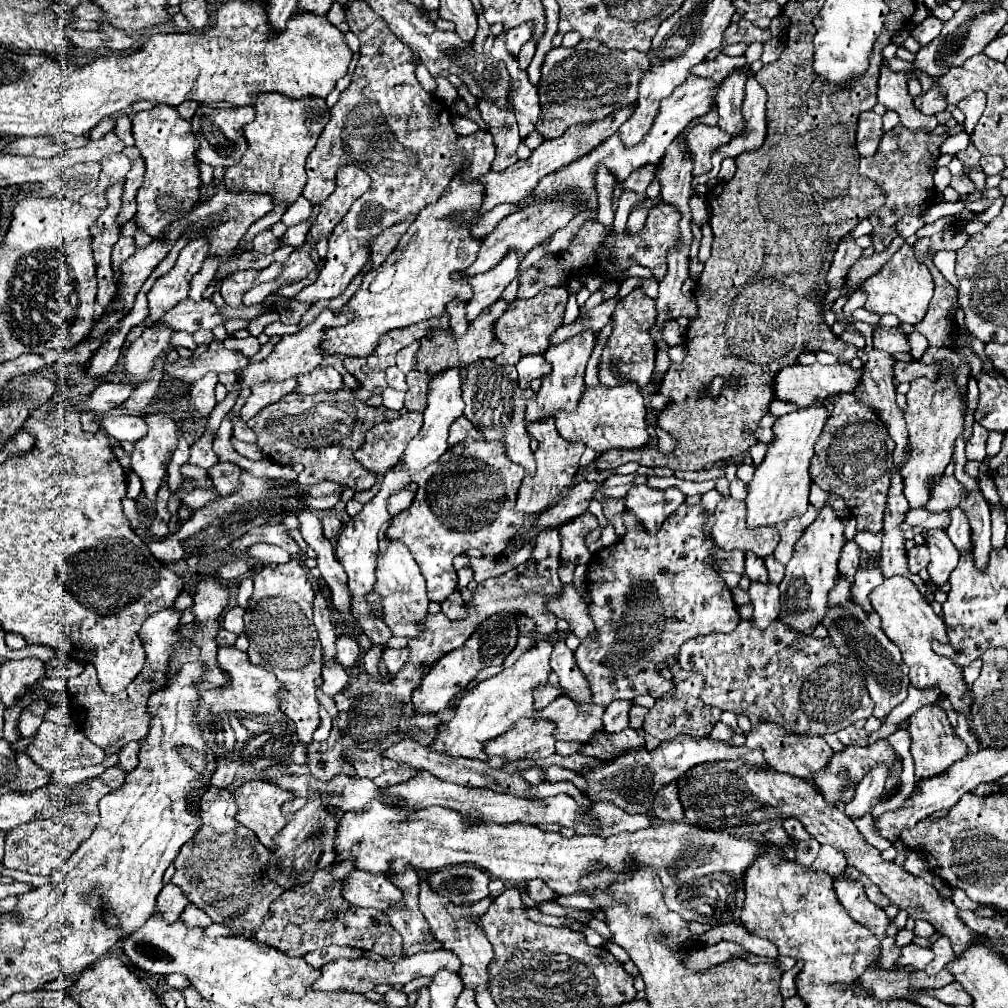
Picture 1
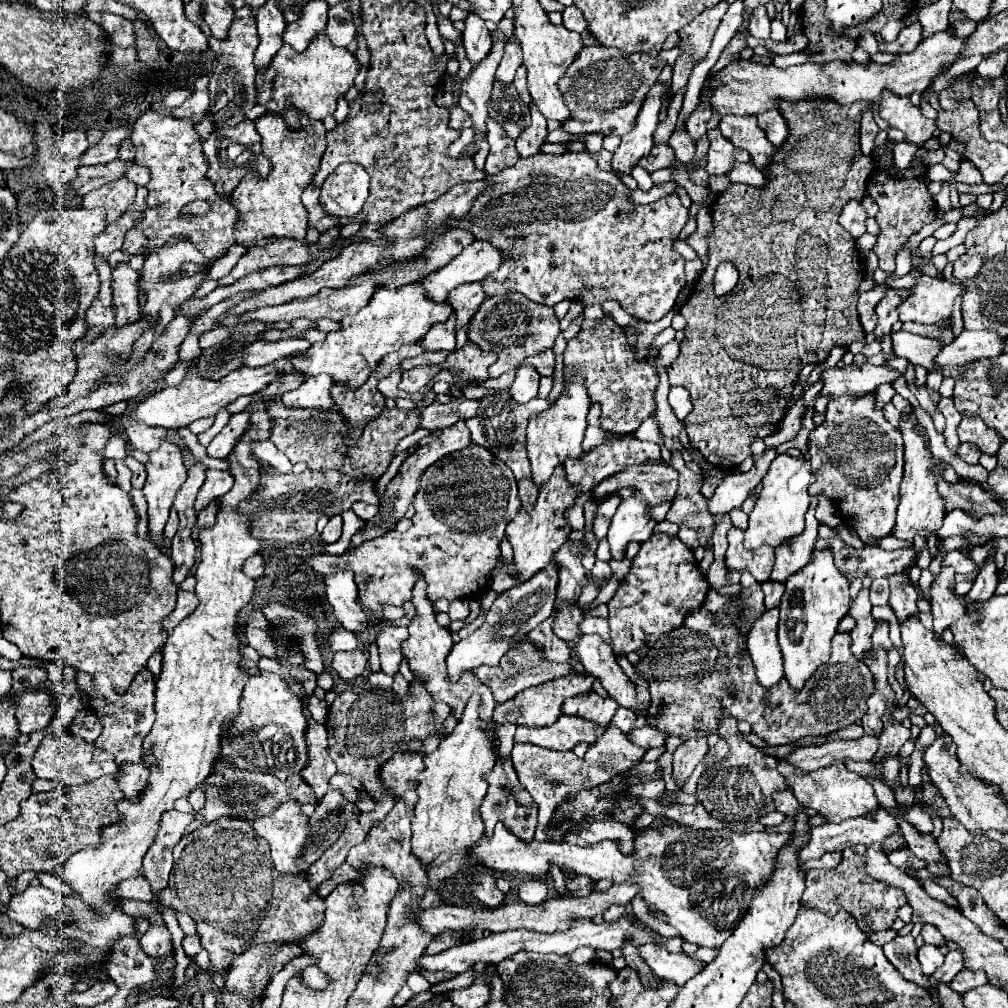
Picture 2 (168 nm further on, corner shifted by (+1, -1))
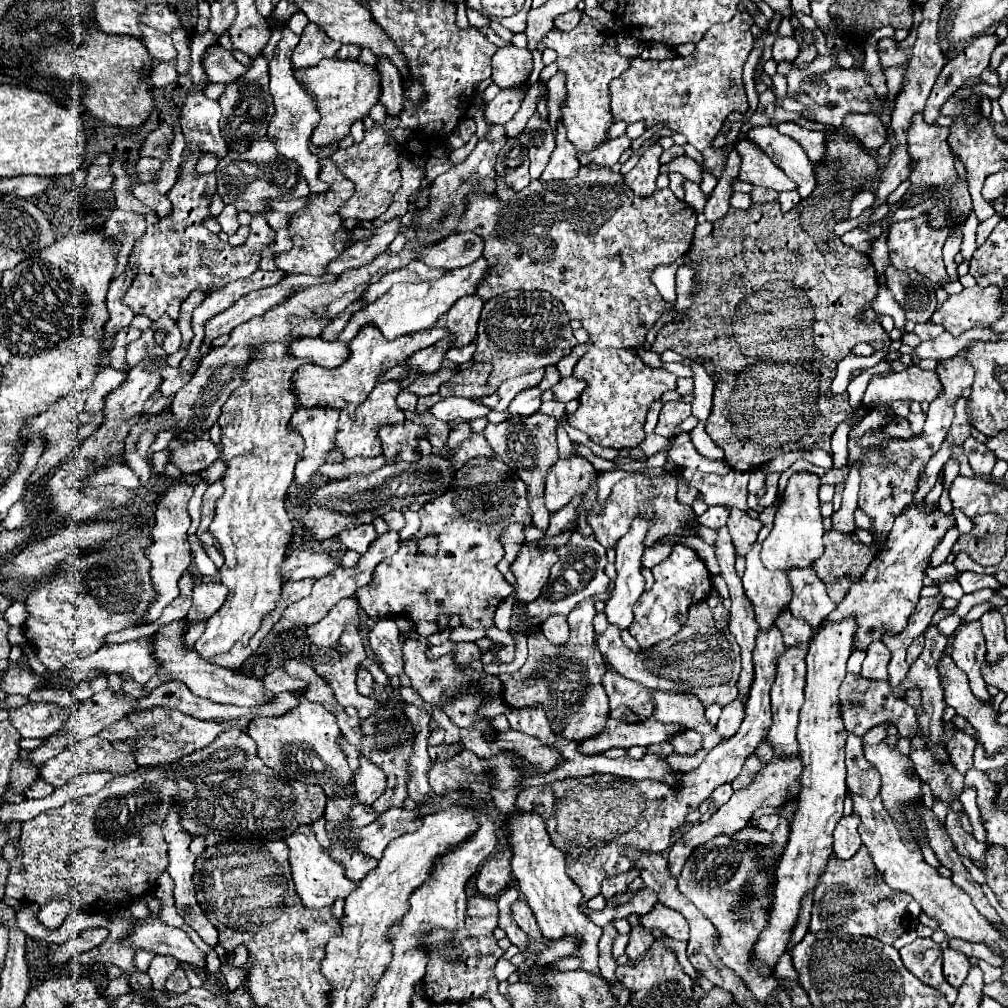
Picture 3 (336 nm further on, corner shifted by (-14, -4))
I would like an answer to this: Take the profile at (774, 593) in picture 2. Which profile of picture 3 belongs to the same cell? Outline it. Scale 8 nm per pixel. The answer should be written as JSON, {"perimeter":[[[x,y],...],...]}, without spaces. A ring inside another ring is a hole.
{"perimeter":[[[783,610],[783,614],[779,614],[775,624],[779,626],[779,630],[783,634],[785,646],[807,648],[807,642],[809,642],[811,632],[813,632],[813,628],[807,622],[803,622],[801,618],[795,618],[789,610]]]}

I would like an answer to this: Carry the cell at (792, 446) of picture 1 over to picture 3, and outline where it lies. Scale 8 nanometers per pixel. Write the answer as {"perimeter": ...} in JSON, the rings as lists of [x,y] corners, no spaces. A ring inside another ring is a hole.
{"perimeter":[[[797,472],[789,478],[783,502],[777,508],[771,534],[761,544],[761,560],[769,570],[791,570],[795,566],[813,564],[823,552],[823,518],[819,512],[821,480],[811,472]]]}

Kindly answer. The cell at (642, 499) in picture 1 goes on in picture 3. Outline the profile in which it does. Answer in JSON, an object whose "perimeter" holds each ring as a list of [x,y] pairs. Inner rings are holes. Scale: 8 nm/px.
{"perimeter":[[[635,518],[635,522],[631,522],[629,532],[617,544],[617,560],[615,560],[617,580],[615,580],[613,596],[605,602],[605,614],[607,614],[609,624],[617,624],[621,630],[629,628],[629,624],[633,622],[633,604],[639,600],[639,596],[645,590],[643,588],[645,578],[641,574],[641,554],[645,552],[645,536],[649,528],[651,528],[651,522],[647,518]]]}

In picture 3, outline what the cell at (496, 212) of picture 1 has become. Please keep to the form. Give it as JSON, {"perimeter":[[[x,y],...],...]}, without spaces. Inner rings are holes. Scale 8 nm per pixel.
{"perimeter":[[[473,232],[451,234],[443,242],[435,242],[435,246],[427,246],[423,254],[417,254],[417,260],[427,264],[429,268],[453,270],[463,268],[475,262],[483,254],[483,240]]]}

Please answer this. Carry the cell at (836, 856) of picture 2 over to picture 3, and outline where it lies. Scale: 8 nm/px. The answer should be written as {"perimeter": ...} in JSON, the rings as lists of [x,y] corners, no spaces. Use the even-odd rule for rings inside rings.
{"perimeter":[[[853,814],[839,820],[839,826],[833,832],[833,856],[837,856],[839,860],[849,860],[859,850],[861,838],[857,834],[857,824],[859,818],[855,818]]]}

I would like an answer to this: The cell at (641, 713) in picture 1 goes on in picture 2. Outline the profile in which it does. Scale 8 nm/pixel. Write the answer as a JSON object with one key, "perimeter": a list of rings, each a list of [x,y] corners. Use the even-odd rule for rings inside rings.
{"perimeter":[[[624,707],[618,709],[618,713],[612,717],[612,725],[616,725],[622,733],[628,733],[636,721],[636,715]]]}

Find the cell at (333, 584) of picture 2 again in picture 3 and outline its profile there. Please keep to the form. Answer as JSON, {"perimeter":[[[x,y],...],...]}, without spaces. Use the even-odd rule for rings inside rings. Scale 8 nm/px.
{"perimeter":[[[377,620],[369,632],[369,646],[387,676],[403,674],[401,638],[393,620]]]}

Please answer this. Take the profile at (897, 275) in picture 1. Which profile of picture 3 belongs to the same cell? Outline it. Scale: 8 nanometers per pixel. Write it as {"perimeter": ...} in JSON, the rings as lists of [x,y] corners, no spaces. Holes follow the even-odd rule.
{"perimeter":[[[997,286],[987,288],[965,288],[959,294],[949,296],[941,306],[937,306],[931,316],[933,324],[943,326],[953,336],[973,328],[975,322],[993,324],[1003,316],[1003,306],[999,302],[1001,290]]]}

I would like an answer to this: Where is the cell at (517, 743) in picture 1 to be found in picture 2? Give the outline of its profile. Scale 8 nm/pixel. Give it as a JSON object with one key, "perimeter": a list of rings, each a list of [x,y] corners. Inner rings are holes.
{"perimeter":[[[560,715],[560,719],[552,727],[542,727],[542,729],[528,729],[528,727],[518,727],[514,741],[518,743],[536,743],[540,747],[556,749],[556,751],[570,751],[578,743],[594,745],[596,739],[604,733],[606,729],[600,727],[598,723],[572,717],[572,715]]]}

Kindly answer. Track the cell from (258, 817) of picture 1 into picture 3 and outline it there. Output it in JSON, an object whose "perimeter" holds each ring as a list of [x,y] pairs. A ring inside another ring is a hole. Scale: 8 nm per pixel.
{"perimeter":[[[307,824],[297,826],[297,830],[289,836],[285,836],[283,842],[289,846],[289,864],[293,870],[291,876],[295,882],[295,890],[305,906],[323,908],[323,906],[333,904],[335,898],[345,898],[345,896],[349,896],[351,890],[355,890],[355,882],[349,880],[345,876],[343,866],[339,866],[339,862],[333,860],[325,848],[321,848],[311,826],[307,826]]]}

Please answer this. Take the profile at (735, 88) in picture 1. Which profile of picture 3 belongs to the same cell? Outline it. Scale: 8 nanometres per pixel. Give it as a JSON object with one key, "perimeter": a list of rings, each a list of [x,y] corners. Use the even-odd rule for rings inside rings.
{"perimeter":[[[759,126],[747,132],[747,138],[755,142],[765,154],[771,154],[771,160],[781,166],[781,170],[797,184],[797,192],[801,198],[815,188],[815,168],[807,158],[803,148],[789,136],[777,132],[775,126]]]}

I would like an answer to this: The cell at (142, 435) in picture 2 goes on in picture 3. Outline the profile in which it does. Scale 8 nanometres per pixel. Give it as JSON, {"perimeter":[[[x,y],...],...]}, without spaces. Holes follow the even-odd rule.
{"perimeter":[[[171,440],[167,444],[167,452],[171,452],[171,464],[175,464],[181,472],[193,474],[205,470],[215,458],[219,458],[215,443],[211,440]]]}

